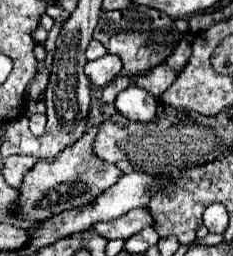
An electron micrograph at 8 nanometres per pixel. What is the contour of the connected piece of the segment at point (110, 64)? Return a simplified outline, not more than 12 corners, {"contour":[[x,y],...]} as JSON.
{"contour":[[107,53],[89,61],[85,73],[91,83],[105,87],[121,71],[119,55]]}

